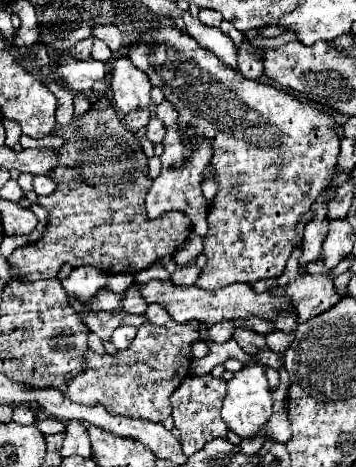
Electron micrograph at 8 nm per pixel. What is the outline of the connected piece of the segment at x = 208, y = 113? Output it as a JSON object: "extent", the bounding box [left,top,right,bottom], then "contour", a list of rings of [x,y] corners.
{"extent":[128,19,340,291],"contour":[[[166,19],[142,35],[128,57],[148,75],[150,83],[160,87],[166,99],[178,107],[182,123],[194,123],[198,135],[212,139],[214,179],[220,183],[220,189],[212,201],[214,209],[208,213],[208,235],[204,237],[208,263],[196,285],[214,291],[236,281],[252,285],[260,279],[278,277],[292,249],[300,245],[294,235],[294,225],[300,215],[312,207],[334,175],[340,153],[340,125],[336,123],[336,115],[312,109],[284,89],[242,77],[238,71],[226,67],[214,53],[198,47],[188,33],[182,33]]]}

